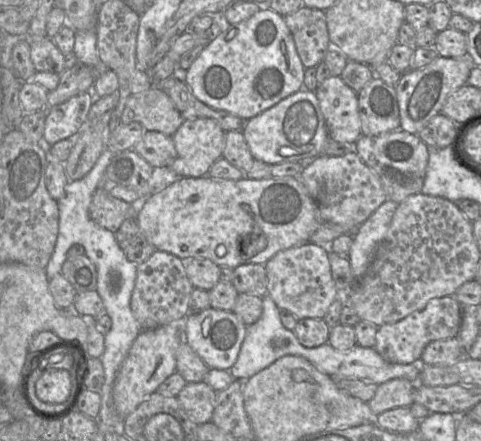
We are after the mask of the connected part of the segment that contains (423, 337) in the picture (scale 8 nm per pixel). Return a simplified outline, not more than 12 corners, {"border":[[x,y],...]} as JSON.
{"border":[[433,298],[378,326],[374,349],[387,362],[421,361],[430,342],[455,338],[462,305]]}

